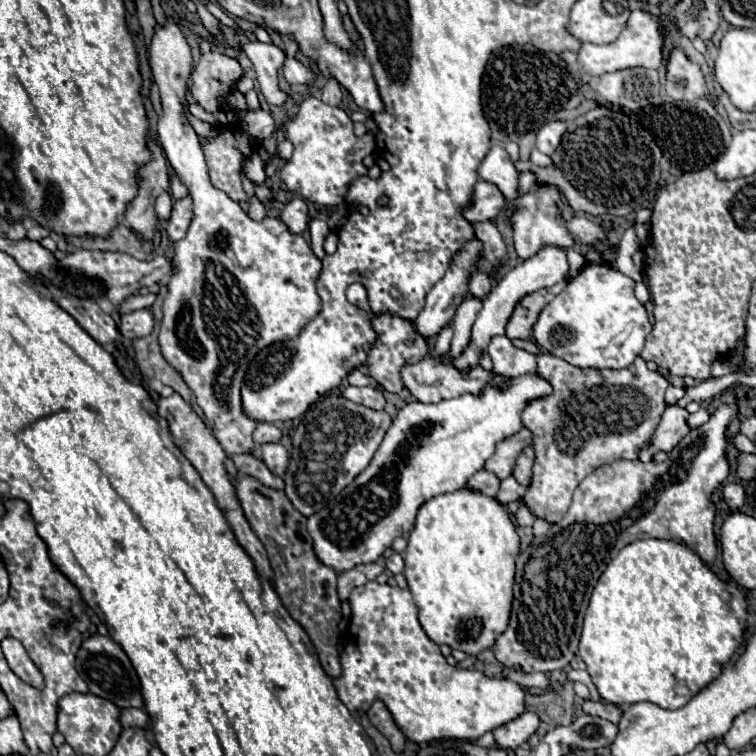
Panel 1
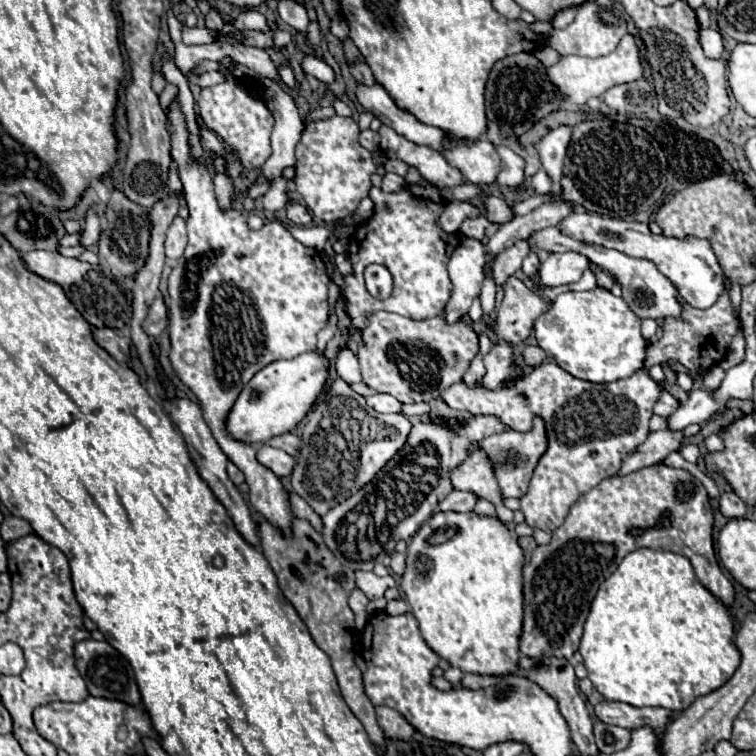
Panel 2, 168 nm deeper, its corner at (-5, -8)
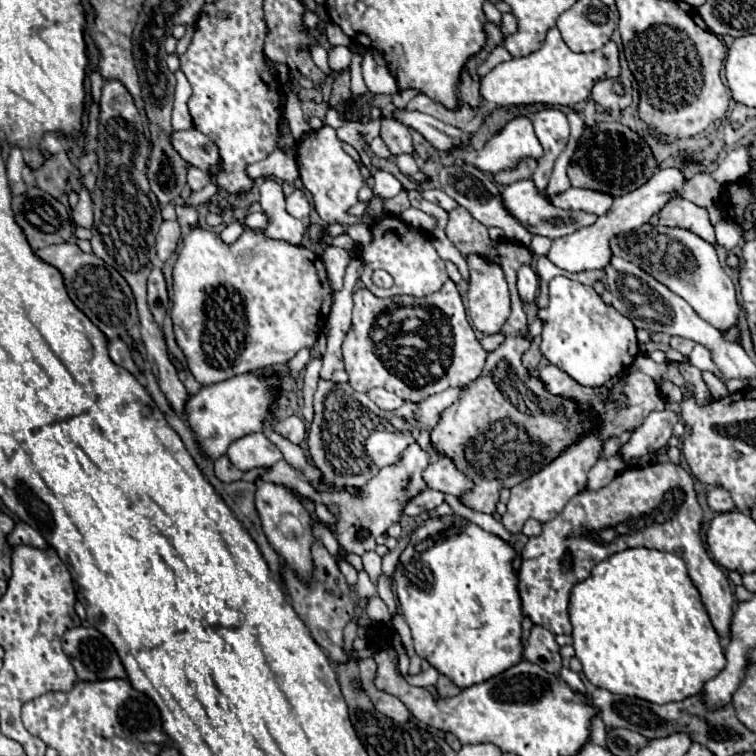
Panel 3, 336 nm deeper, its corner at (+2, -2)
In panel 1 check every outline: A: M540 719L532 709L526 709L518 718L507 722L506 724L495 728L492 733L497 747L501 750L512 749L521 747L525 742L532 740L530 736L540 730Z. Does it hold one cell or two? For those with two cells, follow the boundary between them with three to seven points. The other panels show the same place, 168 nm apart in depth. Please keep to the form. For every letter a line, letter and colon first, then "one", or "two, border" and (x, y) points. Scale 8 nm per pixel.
A: one

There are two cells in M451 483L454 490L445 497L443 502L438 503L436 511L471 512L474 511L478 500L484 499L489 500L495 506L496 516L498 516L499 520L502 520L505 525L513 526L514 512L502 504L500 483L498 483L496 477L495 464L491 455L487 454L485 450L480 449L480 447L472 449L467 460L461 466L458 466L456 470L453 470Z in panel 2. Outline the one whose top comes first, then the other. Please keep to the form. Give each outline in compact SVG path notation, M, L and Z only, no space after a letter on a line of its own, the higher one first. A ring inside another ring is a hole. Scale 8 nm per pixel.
M476 447L468 454L467 460L453 470L453 489L467 490L477 494L479 499L489 500L496 509L496 516L505 525L513 526L513 511L502 504L500 483L496 477L495 464L491 455Z
M452 490L443 502L438 503L436 511L471 512L477 505L479 496L467 490Z

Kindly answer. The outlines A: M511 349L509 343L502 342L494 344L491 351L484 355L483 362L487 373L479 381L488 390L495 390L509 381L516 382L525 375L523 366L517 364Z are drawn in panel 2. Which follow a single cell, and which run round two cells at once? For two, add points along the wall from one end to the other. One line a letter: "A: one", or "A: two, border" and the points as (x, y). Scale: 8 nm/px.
A: one

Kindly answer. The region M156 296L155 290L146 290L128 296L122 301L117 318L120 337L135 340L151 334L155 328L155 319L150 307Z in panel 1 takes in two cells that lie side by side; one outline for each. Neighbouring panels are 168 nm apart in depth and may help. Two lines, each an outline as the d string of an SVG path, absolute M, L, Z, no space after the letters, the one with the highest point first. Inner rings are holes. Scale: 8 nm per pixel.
M146 290L135 293L132 296L128 296L128 298L125 298L125 300L120 304L121 310L119 310L118 316L122 316L128 312L133 312L134 310L142 310L142 308L151 307L157 298L156 296L157 292L155 290Z
M150 307L142 310L134 310L122 316L118 316L120 337L130 340L140 339L149 336L155 328L154 314Z

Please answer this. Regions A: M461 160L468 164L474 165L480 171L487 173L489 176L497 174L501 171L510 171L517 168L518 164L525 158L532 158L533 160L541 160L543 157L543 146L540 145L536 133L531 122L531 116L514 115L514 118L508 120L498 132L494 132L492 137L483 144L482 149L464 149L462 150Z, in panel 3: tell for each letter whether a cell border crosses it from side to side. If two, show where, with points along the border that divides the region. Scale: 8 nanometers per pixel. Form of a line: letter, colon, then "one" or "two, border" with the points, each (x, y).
A: one

